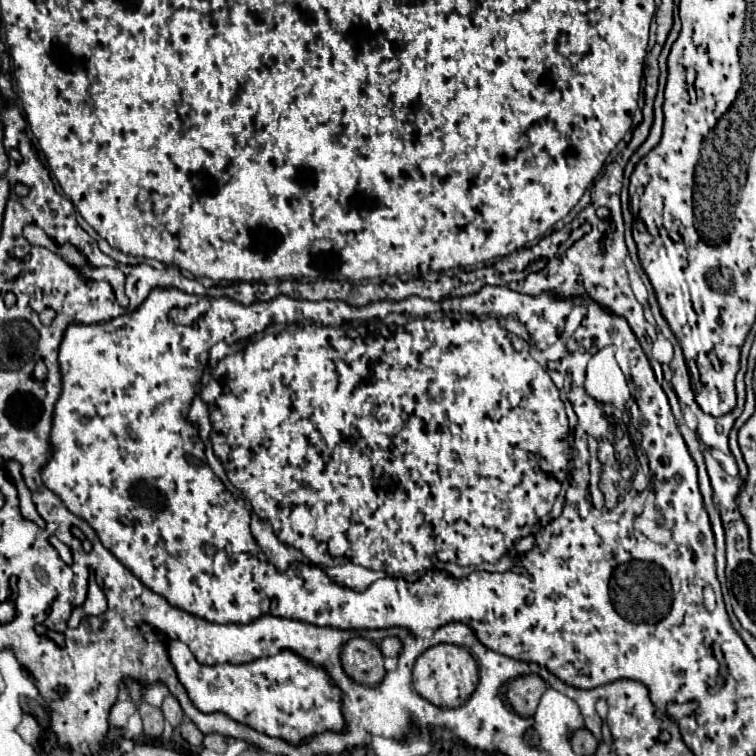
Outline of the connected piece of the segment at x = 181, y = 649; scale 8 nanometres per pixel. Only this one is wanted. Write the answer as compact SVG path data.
M168 640L166 650L178 680L200 712L222 712L240 724L290 744L302 744L306 738L322 732L342 732L346 726L342 690L332 682L324 668L304 660L292 650L280 650L276 656L258 658L246 664L214 666L200 664L180 640Z

